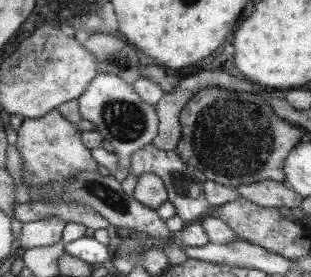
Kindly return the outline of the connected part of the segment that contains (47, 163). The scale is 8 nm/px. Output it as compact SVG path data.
M57 109L38 119L23 118L16 146L23 158L23 183L31 186L43 186L49 182L65 186L67 181L81 172L98 172L93 152L82 141L81 130Z

